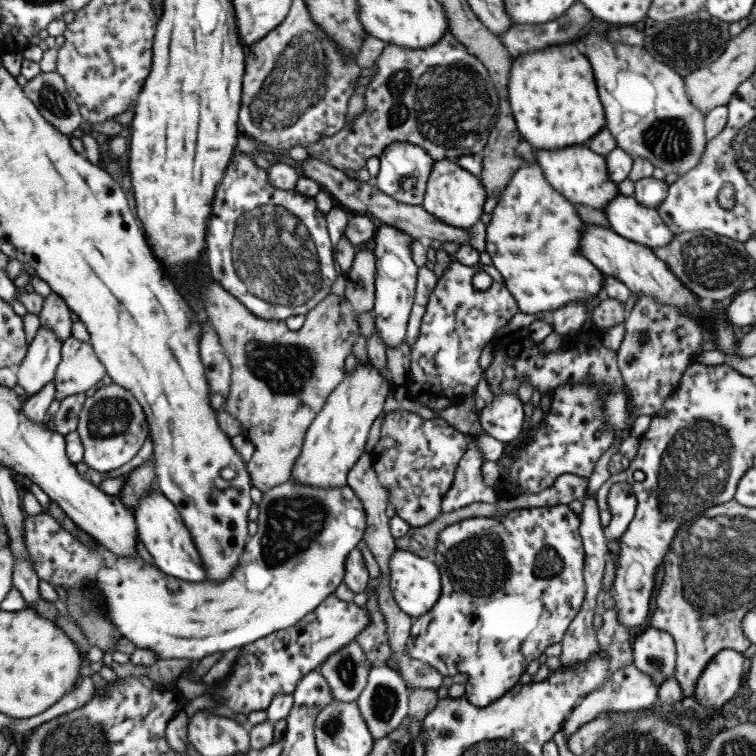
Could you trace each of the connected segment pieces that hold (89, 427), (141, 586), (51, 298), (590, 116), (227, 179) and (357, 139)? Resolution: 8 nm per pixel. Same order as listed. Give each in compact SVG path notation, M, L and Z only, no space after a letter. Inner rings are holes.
M115 383L97 386L90 393L80 410L77 431L84 447L83 461L100 473L116 470L130 462L149 436L146 415L141 404L130 391Z
M286 481L263 493L258 505L259 517L257 520L257 532L247 540L244 552L240 555L240 560L238 566L235 568L235 572L231 572L231 577L222 582L190 582L180 580L179 578L162 572L156 565L146 563L138 554L137 556L117 556L107 548L104 548L98 540L93 540L91 537L83 537L80 539L80 537L76 537L74 534L62 529L60 522L57 522L54 516L44 511L38 514L28 514L25 512L25 518L22 522L24 533L22 533L22 535L23 541L26 543L28 558L34 565L39 580L45 580L52 585L62 586L62 588L66 590L86 589L91 594L90 601L102 603L107 612L109 621L119 630L122 637L128 638L138 649L150 649L159 656L159 659L190 658L198 662L202 658L206 658L209 654L214 654L214 652L224 653L228 650L232 650L232 648L241 648L273 632L293 627L319 604L322 604L322 602L332 595L340 584L344 582L346 557L354 547L358 547L362 544L362 537L364 530L366 530L366 513L360 499L347 484L341 487L322 488L297 483L296 481Z
M54 292L45 298L42 311L38 314L40 326L54 332L58 340L66 340L71 336L72 320L65 300Z
M569 42L513 57L508 83L511 111L522 138L535 150L585 145L606 126L592 66L579 47L578 43Z
M236 151L232 160L229 162L223 179L216 187L210 218L208 219L208 228L205 238L206 243L206 258L208 258L208 267L212 272L213 280L220 284L228 294L238 299L245 308L256 317L261 317L264 320L284 321L290 316L305 316L312 308L331 295L332 285L339 275L337 262L335 261L334 248L329 237L329 232L326 228L326 217L318 207L314 197L306 196L295 189L282 190L276 188L269 183L269 176L266 169L254 165L255 155Z
M450 30L438 42L436 42L436 44L424 49L412 50L387 43L384 50L382 50L382 54L379 55L375 63L376 71L374 71L373 76L370 76L366 82L367 89L364 94L366 106L362 111L362 114L357 116L354 119L354 122L346 124L345 127L334 134L334 136L325 136L318 142L309 144L307 146L309 156L322 160L333 165L334 168L345 172L345 170L348 169L359 171L361 168L364 168L364 166L366 166L366 161L371 156L379 157L386 146L392 143L412 143L418 145L427 153L430 153L430 156L432 156L435 161L444 158L456 160L458 157L476 155L482 152L483 148L486 146L487 140L489 139L489 134L491 133L492 128L494 128L494 125L499 119L499 96L496 92L496 87L490 78L488 69L482 64L481 60L478 60L477 56L470 54L469 50L466 49L466 46L462 45L462 42L456 40L456 37Z

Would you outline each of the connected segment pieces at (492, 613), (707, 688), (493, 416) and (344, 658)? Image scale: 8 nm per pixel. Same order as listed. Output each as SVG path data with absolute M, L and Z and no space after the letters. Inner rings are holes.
M559 504L556 506L513 509L502 519L497 517L470 517L444 528L438 534L435 558L432 560L441 574L441 595L430 612L418 616L413 621L410 636L406 643L408 656L433 666L444 676L454 676L458 672L466 674L468 681L465 684L465 697L470 701L470 704L478 706L478 708L484 708L498 700L498 697L504 696L515 684L519 683L520 675L532 660L539 658L548 646L556 644L564 638L570 623L580 612L586 596L586 585L583 577L585 550L579 534L580 523L581 517L579 514L576 514L568 505Z
M724 649L705 666L695 684L693 697L704 708L722 707L742 688L746 653Z
M518 394L494 396L492 404L487 404L479 412L478 421L492 438L507 445L513 445L524 428L524 405Z
M356 642L335 652L318 669L331 688L333 698L354 702L367 685L372 664Z

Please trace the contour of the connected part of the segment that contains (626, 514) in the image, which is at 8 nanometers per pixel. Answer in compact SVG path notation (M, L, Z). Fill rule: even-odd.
M622 482L612 485L608 497L612 518L603 534L607 540L619 540L635 515L637 499L633 488Z

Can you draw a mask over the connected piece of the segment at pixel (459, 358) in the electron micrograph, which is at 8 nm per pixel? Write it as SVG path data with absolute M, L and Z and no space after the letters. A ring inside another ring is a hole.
M457 261L449 264L430 294L416 342L409 346L410 367L408 380L404 386L415 407L421 407L428 415L438 415L442 409L457 405L474 391L476 392L480 378L482 378L482 369L478 363L482 349L490 342L496 343L496 333L519 312L516 300L506 289L504 278L494 266L484 264L484 272L492 277L490 288L484 291L474 288L473 277L480 271L482 271L480 263L475 266L465 266Z

